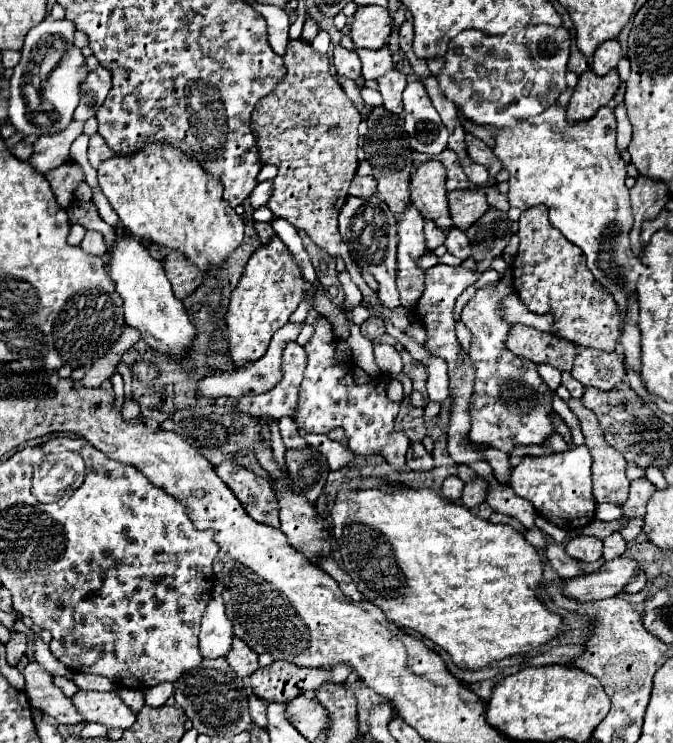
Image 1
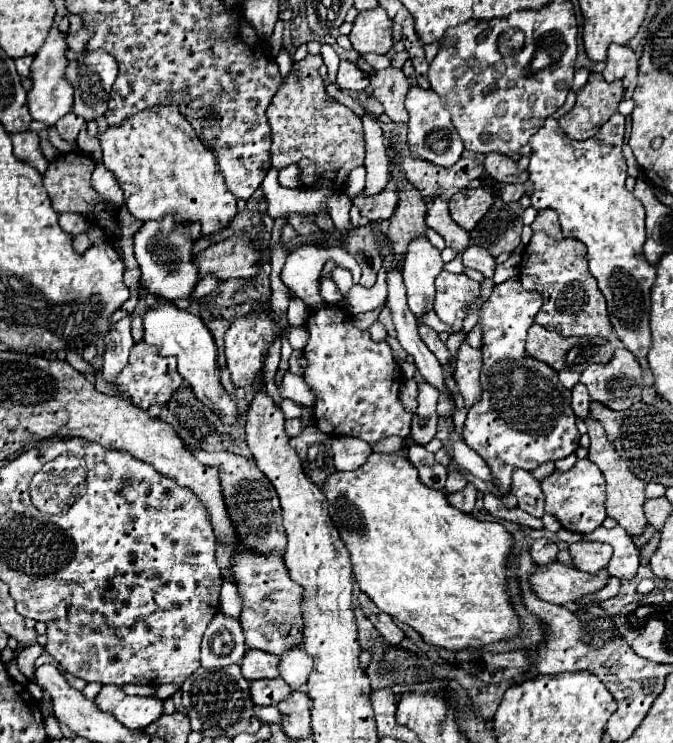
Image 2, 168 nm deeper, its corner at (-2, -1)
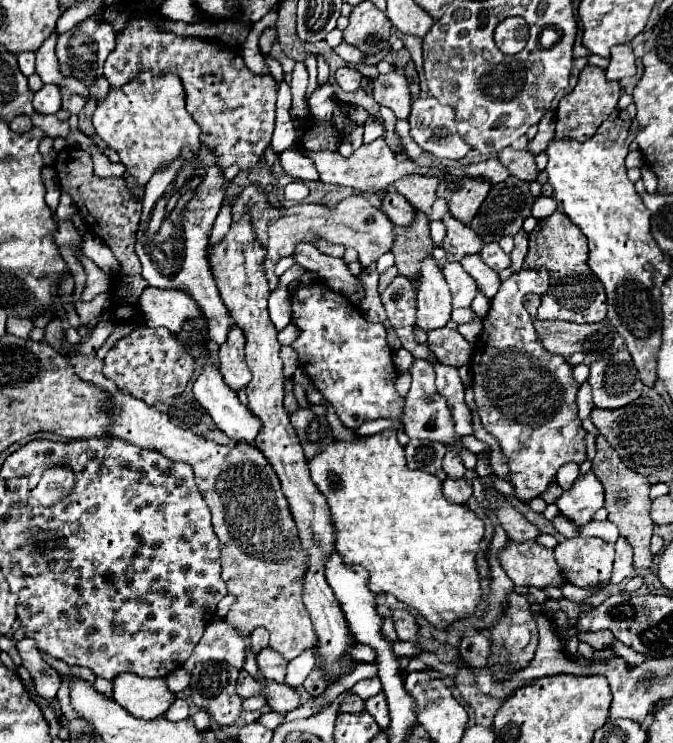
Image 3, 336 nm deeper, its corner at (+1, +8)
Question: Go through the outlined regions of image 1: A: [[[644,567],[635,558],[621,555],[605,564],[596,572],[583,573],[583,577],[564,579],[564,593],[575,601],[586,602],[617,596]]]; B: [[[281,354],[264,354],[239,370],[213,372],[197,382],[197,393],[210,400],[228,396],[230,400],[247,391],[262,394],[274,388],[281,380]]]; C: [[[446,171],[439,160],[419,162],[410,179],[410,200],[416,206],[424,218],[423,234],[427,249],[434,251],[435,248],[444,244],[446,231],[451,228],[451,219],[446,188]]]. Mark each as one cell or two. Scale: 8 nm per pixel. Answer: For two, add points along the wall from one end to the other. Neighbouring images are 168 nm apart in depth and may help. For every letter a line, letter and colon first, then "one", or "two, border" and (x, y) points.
A: one
B: one
C: two, border (424, 219), (431, 219), (445, 231)

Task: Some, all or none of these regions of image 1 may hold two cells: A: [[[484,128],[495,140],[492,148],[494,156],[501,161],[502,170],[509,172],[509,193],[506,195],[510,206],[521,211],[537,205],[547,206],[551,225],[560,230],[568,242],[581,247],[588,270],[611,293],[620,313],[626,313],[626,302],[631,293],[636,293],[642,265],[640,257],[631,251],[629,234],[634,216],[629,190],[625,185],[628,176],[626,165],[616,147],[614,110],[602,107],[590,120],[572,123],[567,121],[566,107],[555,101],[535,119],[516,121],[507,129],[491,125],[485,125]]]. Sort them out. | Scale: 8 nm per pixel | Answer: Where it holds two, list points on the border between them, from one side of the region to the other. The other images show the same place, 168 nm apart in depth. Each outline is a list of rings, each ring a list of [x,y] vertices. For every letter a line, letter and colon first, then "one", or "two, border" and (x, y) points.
A: one

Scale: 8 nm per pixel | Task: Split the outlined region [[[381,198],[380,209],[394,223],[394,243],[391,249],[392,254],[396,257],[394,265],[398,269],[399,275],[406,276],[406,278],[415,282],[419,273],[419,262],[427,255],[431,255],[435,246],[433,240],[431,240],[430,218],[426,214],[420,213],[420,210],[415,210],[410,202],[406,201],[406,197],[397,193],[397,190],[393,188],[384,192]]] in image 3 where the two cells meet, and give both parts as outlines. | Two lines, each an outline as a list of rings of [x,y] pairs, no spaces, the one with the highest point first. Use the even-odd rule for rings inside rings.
[[[391,188],[388,192],[384,192],[381,198],[380,209],[394,225],[407,226],[412,223],[415,209],[410,202],[406,201],[406,197]]]
[[[415,210],[412,223],[407,226],[394,225],[394,243],[391,252],[396,259],[394,265],[399,275],[415,282],[419,273],[419,262],[432,254],[434,248],[431,240],[429,216]]]

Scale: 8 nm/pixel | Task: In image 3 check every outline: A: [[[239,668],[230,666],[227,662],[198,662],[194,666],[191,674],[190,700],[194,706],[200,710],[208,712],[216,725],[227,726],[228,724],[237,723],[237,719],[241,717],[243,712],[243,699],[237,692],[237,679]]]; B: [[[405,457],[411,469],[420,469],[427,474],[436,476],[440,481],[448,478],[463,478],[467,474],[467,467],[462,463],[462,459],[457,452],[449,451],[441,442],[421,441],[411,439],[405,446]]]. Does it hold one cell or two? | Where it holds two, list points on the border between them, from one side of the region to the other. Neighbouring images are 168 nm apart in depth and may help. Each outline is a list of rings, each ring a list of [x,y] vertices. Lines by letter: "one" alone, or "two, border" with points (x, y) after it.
A: one
B: two, border (447, 449), (441, 461), (441, 469), (447, 476)

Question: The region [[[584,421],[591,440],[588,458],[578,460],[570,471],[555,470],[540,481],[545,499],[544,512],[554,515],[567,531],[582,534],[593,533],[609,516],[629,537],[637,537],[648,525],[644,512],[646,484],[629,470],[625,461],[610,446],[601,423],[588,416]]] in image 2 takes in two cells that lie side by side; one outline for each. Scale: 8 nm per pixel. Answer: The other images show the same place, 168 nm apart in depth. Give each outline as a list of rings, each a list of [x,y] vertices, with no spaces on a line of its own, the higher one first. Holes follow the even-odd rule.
[[[591,417],[585,418],[587,424],[588,436],[590,437],[591,446],[589,446],[588,458],[595,463],[601,470],[606,482],[606,510],[609,517],[612,517],[621,528],[627,532],[629,537],[637,537],[645,531],[648,523],[644,512],[644,503],[646,501],[646,484],[637,478],[625,461],[619,457],[619,454],[613,446],[607,441],[606,433],[601,423],[595,422]]]
[[[589,458],[578,460],[570,471],[555,470],[540,481],[540,485],[545,499],[544,512],[554,515],[567,531],[593,533],[608,517],[605,478],[599,467]]]

